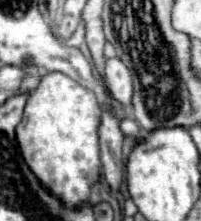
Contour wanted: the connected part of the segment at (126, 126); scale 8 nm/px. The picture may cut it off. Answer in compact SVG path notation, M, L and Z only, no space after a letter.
M124 119L124 121L120 121L120 129L122 129L122 133L124 133L126 137L140 139L140 135L142 135L142 131L140 131L138 123L136 123L136 121L132 121L132 119Z

